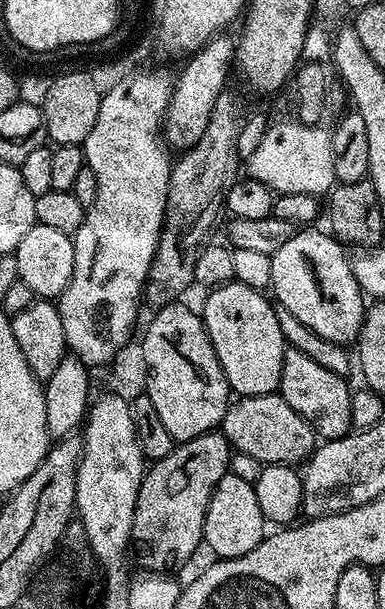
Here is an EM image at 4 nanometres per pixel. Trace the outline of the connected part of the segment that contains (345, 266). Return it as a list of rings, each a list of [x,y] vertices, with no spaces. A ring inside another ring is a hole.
[[[303,228],[292,233],[291,238],[271,255],[273,280],[270,289],[275,290],[274,301],[289,308],[289,312],[293,312],[301,324],[313,328],[317,336],[340,344],[354,343],[363,327],[364,292],[353,276],[350,257],[346,253],[343,255],[344,247],[330,233],[322,234],[313,229]]]

